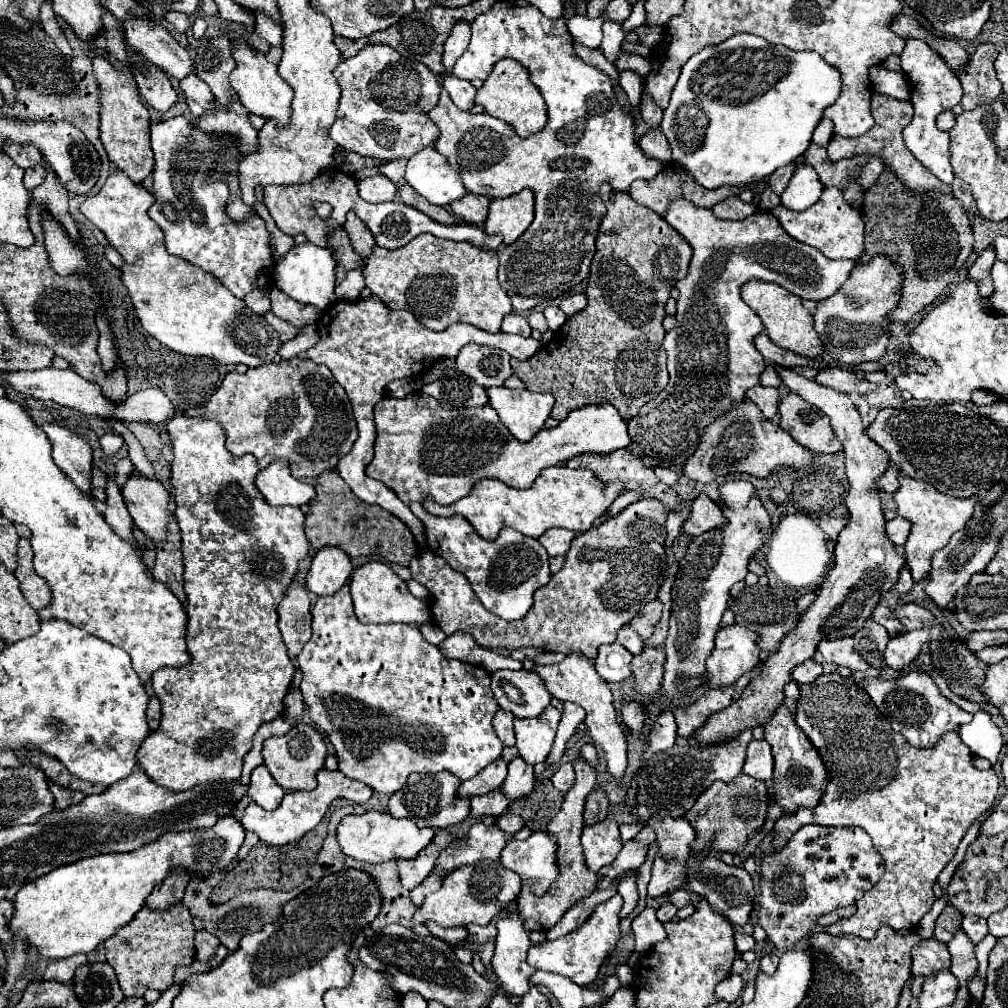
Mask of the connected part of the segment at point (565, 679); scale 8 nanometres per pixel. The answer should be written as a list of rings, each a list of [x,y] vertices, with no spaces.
[[[568,655],[560,665],[536,665],[534,673],[540,675],[540,679],[544,681],[544,685],[548,687],[548,693],[552,697],[556,697],[562,703],[572,701],[586,711],[586,727],[588,727],[588,733],[594,739],[594,743],[604,751],[606,773],[614,781],[620,783],[626,773],[626,765],[628,765],[628,757],[626,757],[628,741],[626,741],[626,735],[620,727],[618,711],[614,709],[614,701],[612,701],[612,693],[608,689],[608,683],[596,673],[594,663],[586,657]]]

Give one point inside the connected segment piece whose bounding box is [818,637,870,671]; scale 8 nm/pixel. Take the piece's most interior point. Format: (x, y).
(841, 652)

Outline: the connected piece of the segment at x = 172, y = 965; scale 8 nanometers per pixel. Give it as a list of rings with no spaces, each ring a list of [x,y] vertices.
[[[182,903],[168,911],[150,911],[144,907],[138,915],[104,943],[106,961],[118,975],[118,983],[126,997],[142,997],[146,989],[164,991],[172,985],[176,967],[190,965],[194,961],[194,923]]]

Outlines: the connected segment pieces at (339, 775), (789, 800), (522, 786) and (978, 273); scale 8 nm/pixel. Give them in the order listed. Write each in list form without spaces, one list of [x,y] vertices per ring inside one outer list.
[[[320,769],[318,771],[318,787],[312,789],[312,791],[292,791],[292,793],[286,793],[282,803],[278,805],[278,809],[274,811],[266,811],[262,809],[260,805],[256,803],[250,803],[240,821],[244,825],[244,829],[248,831],[254,831],[258,833],[258,837],[268,843],[268,845],[284,845],[284,843],[290,843],[290,841],[298,841],[302,839],[308,831],[312,831],[324,817],[324,813],[328,811],[330,803],[338,797],[346,797],[350,799],[352,803],[366,803],[370,797],[372,797],[372,789],[360,781],[354,781],[354,779],[348,779],[342,771],[328,771],[328,769]]]
[[[786,705],[778,707],[778,711],[774,713],[772,721],[764,727],[764,731],[766,731],[766,741],[770,743],[774,755],[772,803],[782,807],[784,815],[790,815],[792,811],[798,811],[802,807],[806,809],[816,807],[820,797],[824,797],[824,783],[828,783],[828,769],[824,769],[820,753],[816,753],[816,747],[812,747],[804,731],[800,731]]]
[[[516,757],[508,765],[508,777],[504,781],[504,795],[508,795],[510,801],[518,801],[522,797],[528,797],[532,793],[534,785],[534,771],[532,765],[524,763],[524,759]]]
[[[988,247],[986,251],[980,253],[980,257],[974,261],[974,265],[968,269],[968,279],[976,281],[978,285],[978,291],[982,297],[990,297],[994,293],[994,287],[992,287],[992,277],[990,277],[990,269],[992,269],[992,263],[994,263],[996,255],[994,255],[994,249]]]

